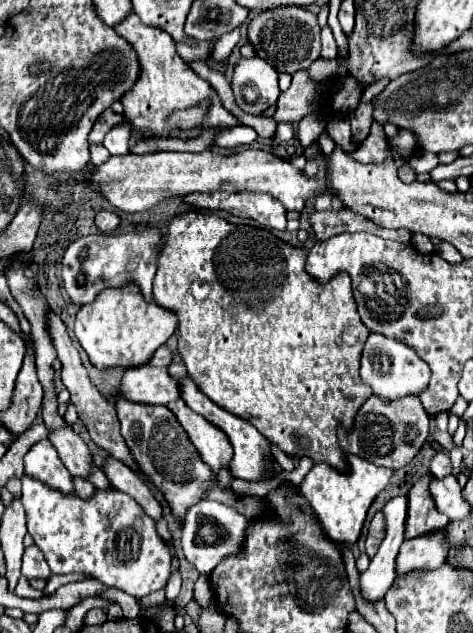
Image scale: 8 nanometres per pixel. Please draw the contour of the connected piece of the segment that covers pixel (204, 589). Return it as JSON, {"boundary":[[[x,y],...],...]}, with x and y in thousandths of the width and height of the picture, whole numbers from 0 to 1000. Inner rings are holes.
{"boundary":[[[421,912],[416,921],[412,921],[412,940],[408,940],[408,946],[421,956],[442,956],[446,953],[446,943],[450,943],[450,934],[446,934],[442,912]]]}

